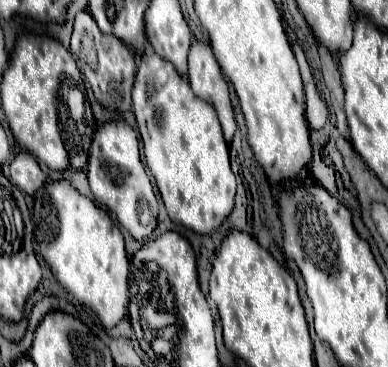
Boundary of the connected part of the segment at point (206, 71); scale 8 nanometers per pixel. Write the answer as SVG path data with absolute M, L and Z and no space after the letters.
M193 41L191 51L189 51L187 77L189 77L189 85L191 85L193 93L215 107L221 127L223 127L223 137L227 143L231 143L231 139L237 131L237 125L233 119L229 87L221 75L221 69L219 69L209 45Z

